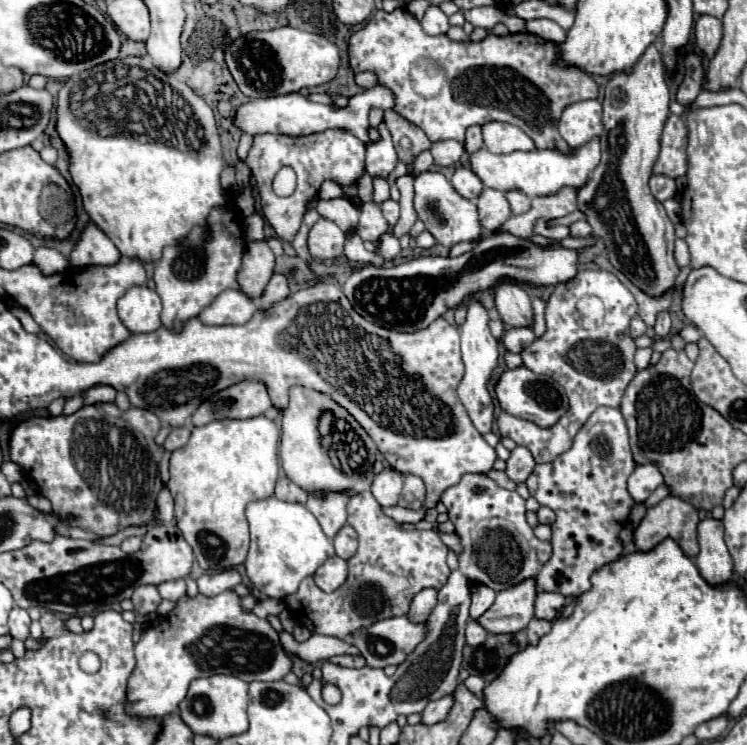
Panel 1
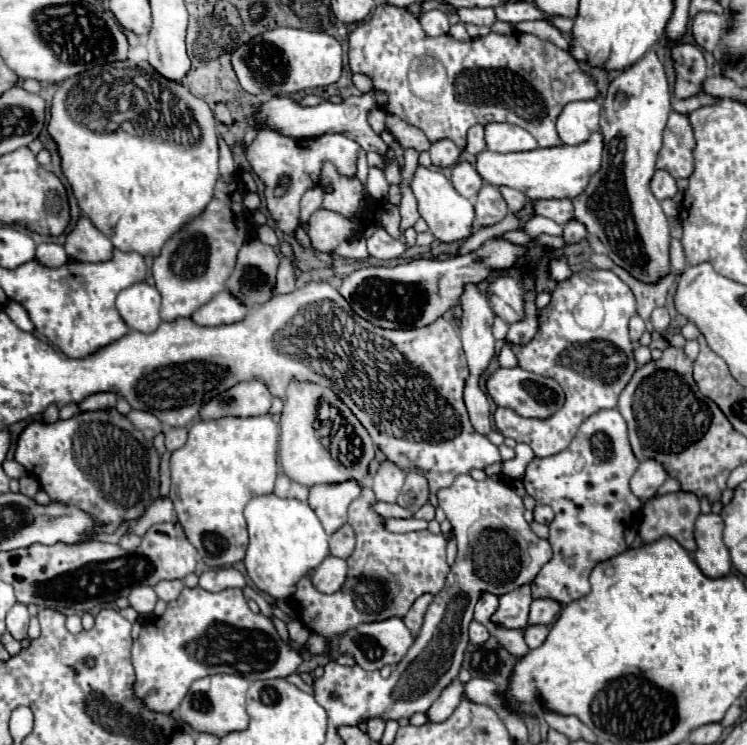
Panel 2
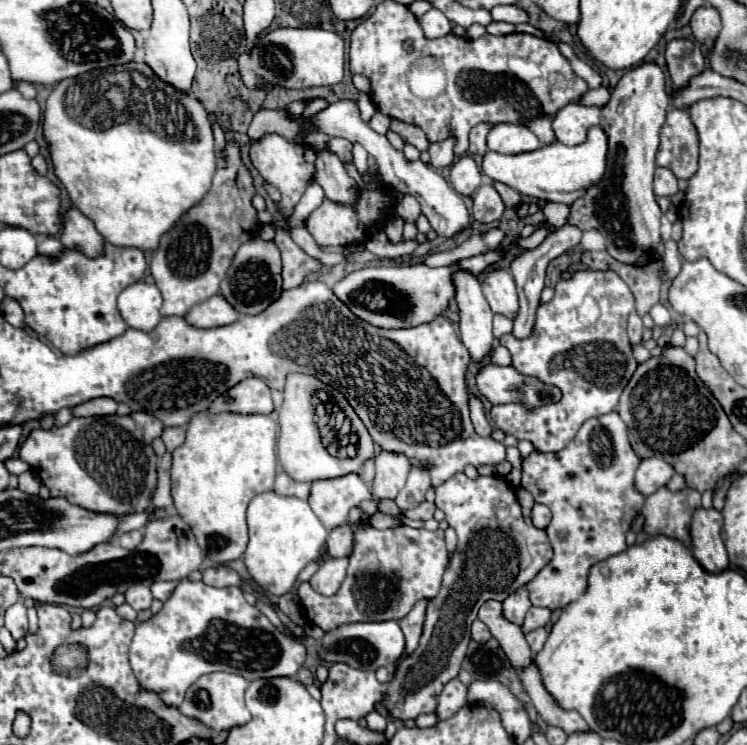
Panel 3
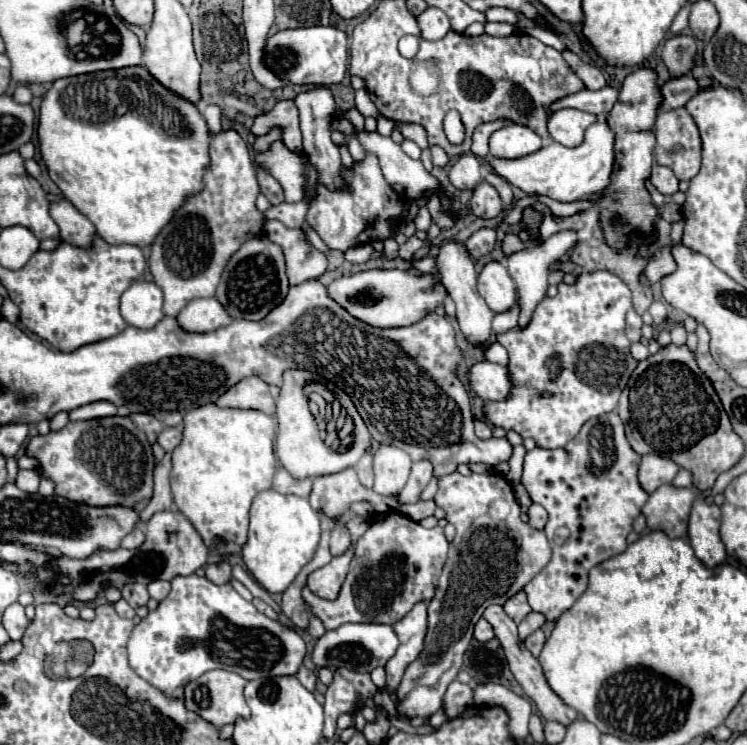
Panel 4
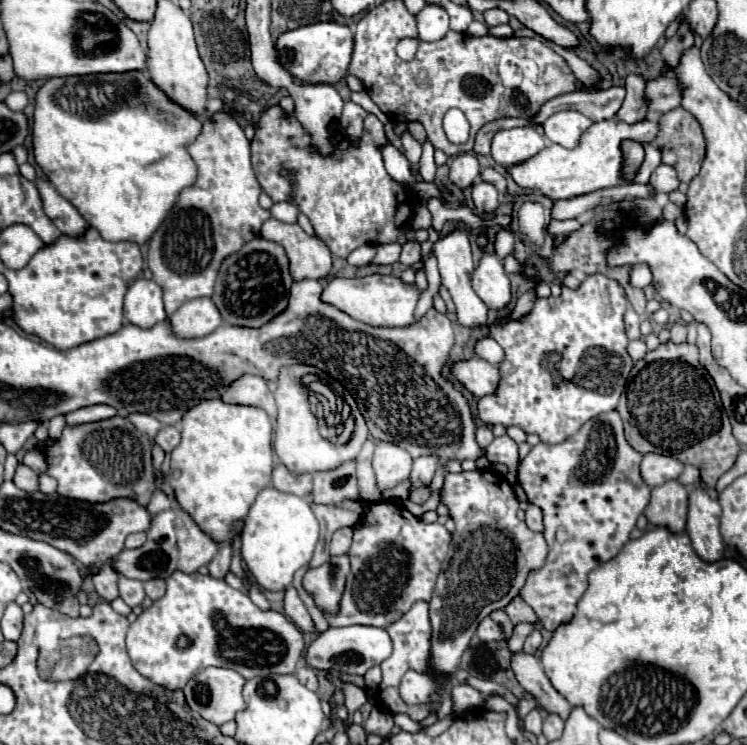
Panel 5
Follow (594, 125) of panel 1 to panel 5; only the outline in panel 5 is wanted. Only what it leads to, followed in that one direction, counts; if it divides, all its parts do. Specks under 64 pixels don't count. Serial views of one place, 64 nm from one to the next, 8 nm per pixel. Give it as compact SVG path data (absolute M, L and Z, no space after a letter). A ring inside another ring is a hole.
M564 110L552 114L544 122L544 134L550 142L556 142L564 148L574 148L580 142L580 136L586 128L590 128L592 120L576 110Z

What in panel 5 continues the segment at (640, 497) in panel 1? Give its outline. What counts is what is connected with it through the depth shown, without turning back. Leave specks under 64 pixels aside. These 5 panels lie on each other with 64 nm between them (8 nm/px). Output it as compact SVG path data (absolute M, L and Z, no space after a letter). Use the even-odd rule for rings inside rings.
M644 454L644 460L640 464L640 474L650 488L656 488L668 480L676 480L682 474L682 470L684 464L664 454Z

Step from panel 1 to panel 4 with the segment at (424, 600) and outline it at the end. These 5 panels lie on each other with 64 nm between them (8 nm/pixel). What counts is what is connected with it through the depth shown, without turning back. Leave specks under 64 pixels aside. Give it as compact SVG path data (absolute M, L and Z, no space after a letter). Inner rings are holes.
M418 602L406 616L404 620L396 622L396 634L400 636L400 648L396 652L396 656L392 660L388 660L386 664L386 676L388 676L388 684L386 690L390 692L392 700L396 702L394 690L396 684L400 682L400 676L404 674L404 668L416 660L416 656L420 654L420 648L424 646L424 636L426 636L426 602Z

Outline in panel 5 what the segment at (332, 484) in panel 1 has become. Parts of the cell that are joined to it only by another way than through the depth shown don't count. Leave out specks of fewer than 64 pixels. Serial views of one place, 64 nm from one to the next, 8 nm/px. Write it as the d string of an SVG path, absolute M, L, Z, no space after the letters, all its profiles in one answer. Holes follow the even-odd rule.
M296 364L296 366L288 366L280 370L280 378L278 378L278 388L276 388L276 406L278 406L278 422L276 422L276 430L274 430L274 452L280 458L280 462L294 474L306 474L306 472L322 472L322 470L334 470L340 464L348 462L348 460L356 460L362 444L368 440L368 428L366 422L360 414L360 410L354 397L342 386L340 382L328 376L325 372L306 364ZM304 374L319 374L319 377L329 383L334 388L338 396L343 397L351 408L351 414L355 416L355 432L348 444L338 446L332 444L330 440L322 438L316 426L316 416L310 412L310 404L308 404L308 394L302 392L302 382L300 378Z

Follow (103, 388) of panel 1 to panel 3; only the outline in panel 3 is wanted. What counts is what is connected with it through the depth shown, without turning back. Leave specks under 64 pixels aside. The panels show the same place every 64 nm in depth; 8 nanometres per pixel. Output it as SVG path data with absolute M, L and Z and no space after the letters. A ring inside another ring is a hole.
M102 396L102 398L88 400L84 404L78 404L74 408L74 416L106 416L106 414L116 414L116 406L118 406L118 402L114 398Z

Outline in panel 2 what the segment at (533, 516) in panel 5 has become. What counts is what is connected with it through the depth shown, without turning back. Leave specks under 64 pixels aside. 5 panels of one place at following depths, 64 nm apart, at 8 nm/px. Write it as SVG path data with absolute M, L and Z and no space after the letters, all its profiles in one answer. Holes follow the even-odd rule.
M538 504L538 506L534 508L534 520L536 520L536 522L540 522L540 524L550 524L552 518L554 518L552 508L542 506L542 504Z

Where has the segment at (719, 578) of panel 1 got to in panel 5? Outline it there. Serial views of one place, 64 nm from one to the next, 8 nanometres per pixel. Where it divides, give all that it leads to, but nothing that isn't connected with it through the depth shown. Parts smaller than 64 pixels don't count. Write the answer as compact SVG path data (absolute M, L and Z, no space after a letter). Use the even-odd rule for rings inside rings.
M698 486L690 492L690 508L688 508L688 524L686 524L686 534L690 536L692 548L704 562L718 562L724 556L724 542L720 536L720 504L718 500L712 500L708 492Z

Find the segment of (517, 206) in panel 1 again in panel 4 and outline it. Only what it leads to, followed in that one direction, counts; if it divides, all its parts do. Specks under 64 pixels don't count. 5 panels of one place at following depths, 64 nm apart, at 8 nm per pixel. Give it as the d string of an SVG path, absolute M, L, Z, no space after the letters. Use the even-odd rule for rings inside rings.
M488 172L488 174L486 174L486 182L488 182L488 184L492 184L492 186L498 190L498 194L500 194L500 198L502 198L504 206L506 206L506 208L510 208L510 206L512 206L512 200L514 200L514 194L512 194L510 184L508 184L506 180L500 180L500 176L496 176L496 174L492 174L492 172Z

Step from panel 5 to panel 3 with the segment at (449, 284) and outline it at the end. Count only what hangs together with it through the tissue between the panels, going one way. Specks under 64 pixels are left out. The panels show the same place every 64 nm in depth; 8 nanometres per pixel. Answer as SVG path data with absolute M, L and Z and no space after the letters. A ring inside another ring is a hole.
M456 272L456 302L460 308L460 336L472 362L482 362L492 352L492 310L482 294L480 282L470 272Z

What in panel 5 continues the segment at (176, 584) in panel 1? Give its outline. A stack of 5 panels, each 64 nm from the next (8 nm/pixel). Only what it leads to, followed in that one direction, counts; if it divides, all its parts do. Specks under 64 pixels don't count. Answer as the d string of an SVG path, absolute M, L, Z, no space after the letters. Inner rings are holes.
M154 578L154 580L148 580L144 582L144 590L146 590L146 596L152 598L152 600L158 600L164 596L166 592L166 582L162 578Z

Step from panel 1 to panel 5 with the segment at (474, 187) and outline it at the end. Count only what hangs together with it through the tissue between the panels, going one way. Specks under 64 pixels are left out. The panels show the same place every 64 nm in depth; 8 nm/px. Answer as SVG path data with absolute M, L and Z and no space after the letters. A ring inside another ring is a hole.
M466 152L460 154L452 160L450 164L450 180L458 186L458 188L470 188L476 178L480 178L480 164L474 152Z

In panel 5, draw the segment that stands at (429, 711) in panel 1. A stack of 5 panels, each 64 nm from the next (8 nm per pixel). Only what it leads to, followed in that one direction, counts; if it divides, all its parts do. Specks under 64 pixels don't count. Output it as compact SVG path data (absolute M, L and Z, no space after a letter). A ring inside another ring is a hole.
M458 682L450 686L450 698L454 704L454 714L478 708L482 704L482 694L478 690L474 690L468 684L458 684Z

